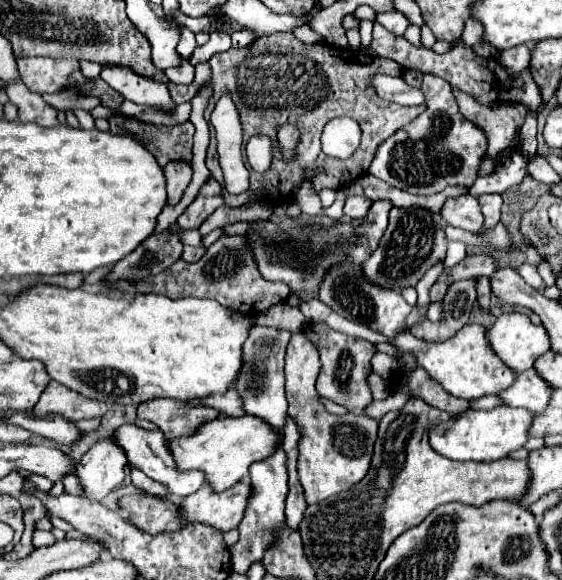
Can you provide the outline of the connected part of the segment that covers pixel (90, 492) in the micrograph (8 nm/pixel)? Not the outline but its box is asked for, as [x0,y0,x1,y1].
[77,435,127,501]

